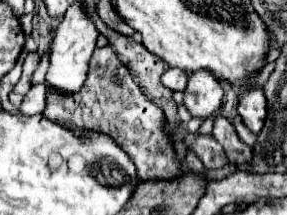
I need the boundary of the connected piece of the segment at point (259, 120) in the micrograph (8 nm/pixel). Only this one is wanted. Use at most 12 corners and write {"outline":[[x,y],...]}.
{"outline":[[262,89],[240,97],[238,113],[252,133],[260,133],[266,119]]}

